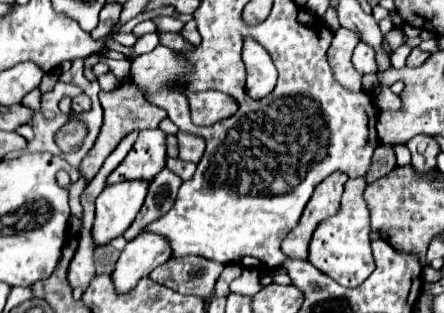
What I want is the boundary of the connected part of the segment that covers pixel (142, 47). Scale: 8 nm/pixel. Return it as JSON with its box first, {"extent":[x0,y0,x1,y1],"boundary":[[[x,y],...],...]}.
{"extent":[107,32,159,60],"boundary":[[[153,32],[153,34],[143,34],[137,42],[135,42],[135,46],[131,46],[131,48],[127,48],[127,46],[121,46],[121,44],[115,44],[115,41],[108,39],[107,47],[112,50],[117,50],[117,52],[123,52],[129,60],[133,60],[133,58],[137,58],[137,56],[141,56],[141,54],[147,54],[147,52],[151,52],[155,46],[159,44],[159,38],[157,38],[157,34]]]}

